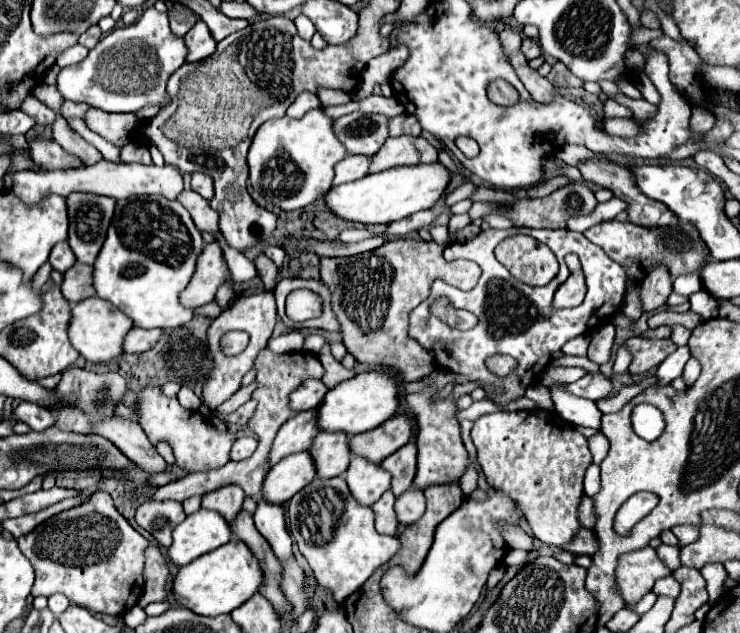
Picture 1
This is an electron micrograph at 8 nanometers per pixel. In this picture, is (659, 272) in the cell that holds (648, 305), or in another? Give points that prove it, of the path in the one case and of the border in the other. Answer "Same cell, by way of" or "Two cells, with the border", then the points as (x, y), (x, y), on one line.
Same cell, by way of (653, 283)

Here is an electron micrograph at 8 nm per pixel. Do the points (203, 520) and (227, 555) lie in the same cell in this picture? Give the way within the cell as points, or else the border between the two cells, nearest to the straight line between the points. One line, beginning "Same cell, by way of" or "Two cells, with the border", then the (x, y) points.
Two cells, with the border (180, 566), (187, 566), (196, 558), (218, 550), (219, 547), (231, 542), (231, 539), (234, 538)

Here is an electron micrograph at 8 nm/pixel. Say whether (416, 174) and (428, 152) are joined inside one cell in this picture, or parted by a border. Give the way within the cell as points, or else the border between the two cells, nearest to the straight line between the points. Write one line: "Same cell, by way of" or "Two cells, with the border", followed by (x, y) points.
Two cells, with the border (370, 173), (380, 173), (381, 171), (386, 171), (387, 169), (392, 169), (398, 166), (418, 165), (419, 163), (436, 163), (438, 161)

